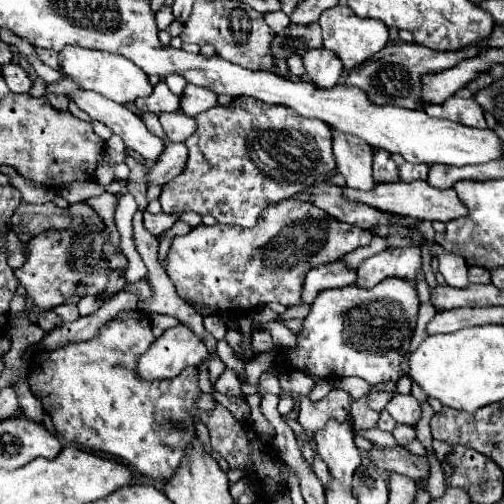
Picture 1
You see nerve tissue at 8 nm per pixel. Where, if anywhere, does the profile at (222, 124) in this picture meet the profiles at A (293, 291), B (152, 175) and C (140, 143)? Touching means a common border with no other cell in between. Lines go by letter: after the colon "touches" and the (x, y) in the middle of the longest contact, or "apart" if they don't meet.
A: touches (259, 216)
B: touches (184, 167)
C: apart

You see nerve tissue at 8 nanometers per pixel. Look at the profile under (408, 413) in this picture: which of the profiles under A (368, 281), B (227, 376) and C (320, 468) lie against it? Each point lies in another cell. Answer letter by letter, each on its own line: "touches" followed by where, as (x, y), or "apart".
A: apart
B: apart
C: apart

